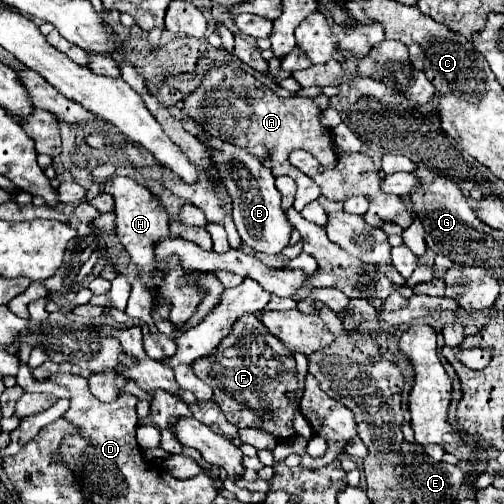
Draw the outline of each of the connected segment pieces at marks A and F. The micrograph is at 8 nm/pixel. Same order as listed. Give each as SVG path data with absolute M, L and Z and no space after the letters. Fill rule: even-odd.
M220 66L220 68L212 68L204 76L204 82L184 100L182 112L184 116L200 124L208 136L246 148L252 156L262 160L262 164L270 168L274 176L294 178L294 182L298 184L294 208L298 212L306 204L322 196L318 184L288 162L288 154L292 150L310 152L316 160L320 160L320 168L334 168L338 160L334 150L332 130L320 124L322 112L320 108L314 106L310 98L302 98L302 96L280 98L268 86L264 86L260 80L256 80L252 74L244 72L242 68Z
M250 314L238 320L230 336L220 342L218 354L196 360L192 370L200 380L212 386L214 402L230 424L238 428L258 428L274 434L278 440L288 440L296 434L292 426L296 404L288 396L298 390L296 362L294 356L286 352L284 344L266 330L258 316Z

